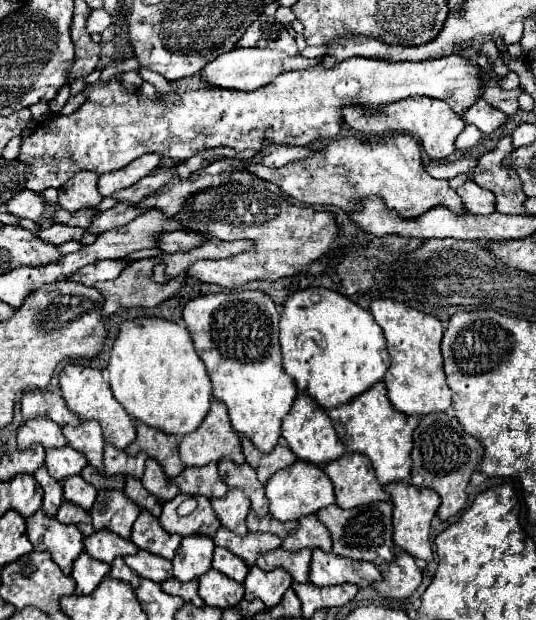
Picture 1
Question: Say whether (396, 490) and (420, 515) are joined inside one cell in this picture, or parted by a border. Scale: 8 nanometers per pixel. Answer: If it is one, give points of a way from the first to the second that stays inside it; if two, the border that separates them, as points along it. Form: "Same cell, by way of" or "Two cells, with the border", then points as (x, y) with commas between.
Same cell, by way of (413, 511)

